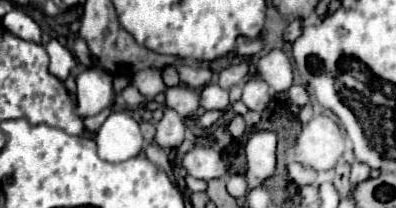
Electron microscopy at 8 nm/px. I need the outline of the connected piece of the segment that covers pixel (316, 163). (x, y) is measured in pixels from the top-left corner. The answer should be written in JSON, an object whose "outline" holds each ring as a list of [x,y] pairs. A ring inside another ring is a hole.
{"outline":[[[325,115],[313,117],[293,145],[293,161],[313,171],[331,171],[345,151],[345,139],[339,125]]]}

